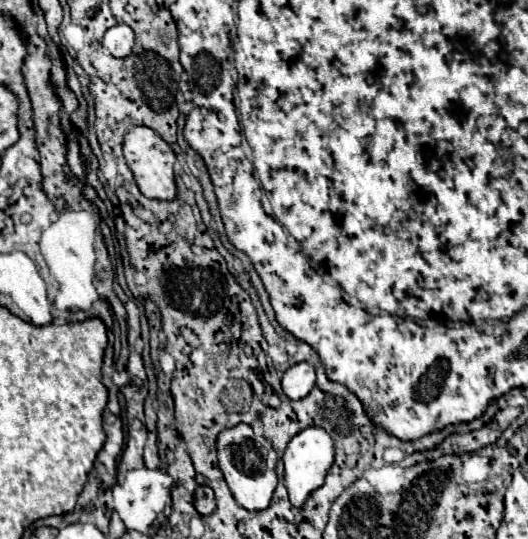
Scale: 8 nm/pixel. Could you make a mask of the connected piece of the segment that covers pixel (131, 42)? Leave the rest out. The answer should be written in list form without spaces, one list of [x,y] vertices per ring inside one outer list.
[[[117,24],[115,28],[107,30],[103,36],[103,46],[115,56],[115,58],[125,58],[131,54],[135,46],[135,34],[127,24]]]

